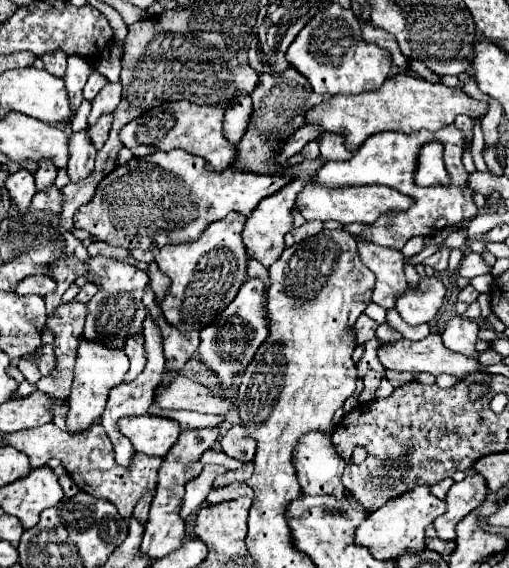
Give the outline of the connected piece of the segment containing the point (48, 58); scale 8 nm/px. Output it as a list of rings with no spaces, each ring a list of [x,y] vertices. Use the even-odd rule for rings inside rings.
[[[56,51],[52,55],[44,55],[42,61],[44,61],[44,69],[50,75],[64,79],[64,75],[66,75],[66,55],[62,51]]]

